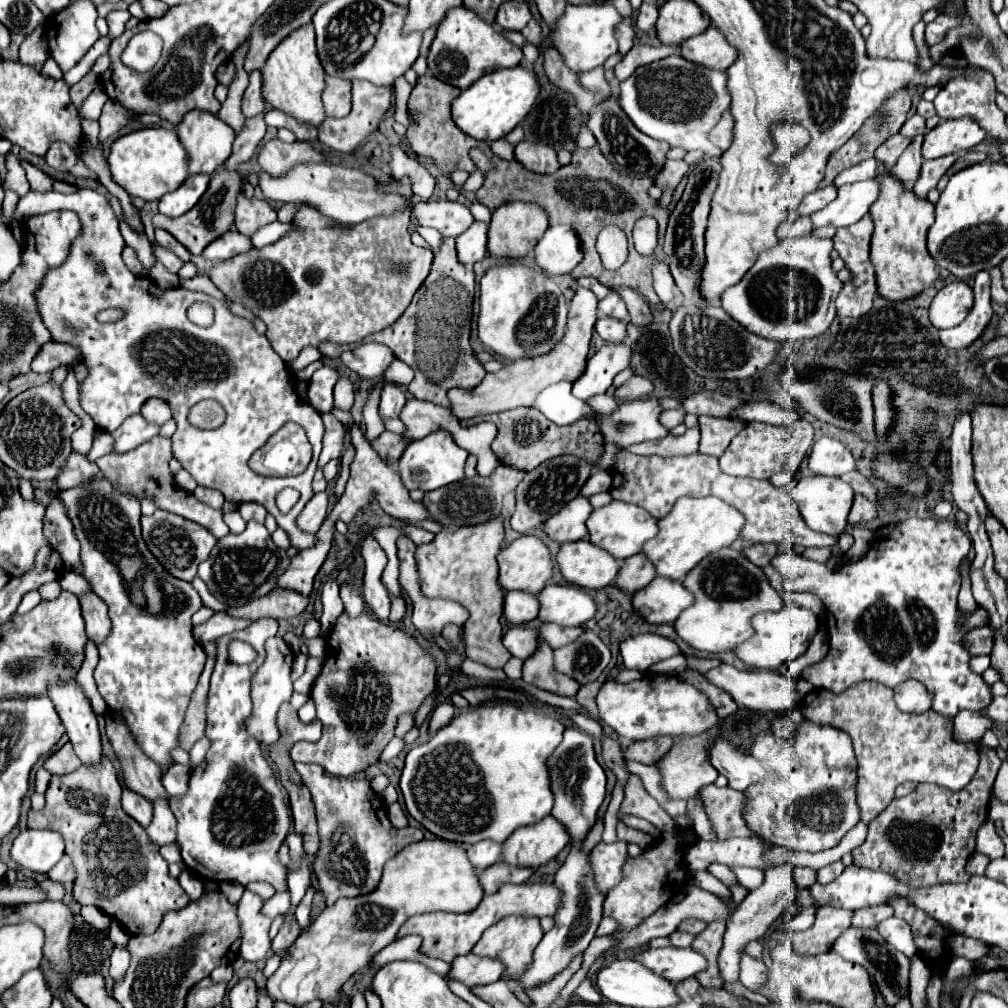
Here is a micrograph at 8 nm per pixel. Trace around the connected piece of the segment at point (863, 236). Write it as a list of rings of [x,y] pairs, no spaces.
[[[870,214],[864,216],[860,222],[840,228],[836,232],[834,240],[834,248],[838,250],[840,258],[844,260],[844,266],[850,270],[852,278],[848,282],[842,284],[842,290],[836,298],[836,308],[838,308],[838,316],[864,316],[864,312],[870,312],[872,308],[872,300],[876,296],[876,276],[874,276],[874,268],[870,264],[870,238],[872,238],[872,218]]]

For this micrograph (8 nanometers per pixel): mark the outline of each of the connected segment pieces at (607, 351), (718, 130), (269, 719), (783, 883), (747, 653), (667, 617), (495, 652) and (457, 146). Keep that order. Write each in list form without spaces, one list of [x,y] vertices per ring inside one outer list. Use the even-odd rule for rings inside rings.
[[[604,344],[586,366],[586,372],[574,382],[572,394],[588,400],[594,394],[604,394],[618,372],[630,366],[632,350],[628,344]]]
[[[730,110],[724,112],[722,120],[716,124],[716,128],[710,130],[708,138],[722,150],[726,150],[732,144],[732,130],[734,130],[734,118],[730,114]]]
[[[274,636],[266,642],[266,660],[264,660],[264,664],[252,676],[252,692],[250,692],[250,696],[252,696],[252,714],[248,716],[248,720],[244,724],[246,724],[248,734],[264,746],[274,744],[278,740],[276,712],[278,712],[280,704],[290,700],[290,696],[292,696],[292,680],[290,680],[292,662],[294,662],[294,654],[288,648],[288,644],[280,636]]]
[[[786,862],[782,866],[774,866],[764,870],[764,884],[752,892],[748,892],[748,896],[744,898],[744,902],[736,908],[736,912],[732,914],[732,918],[726,924],[726,934],[724,934],[724,946],[720,950],[720,972],[722,972],[722,980],[724,982],[734,982],[738,980],[738,972],[740,972],[740,954],[746,948],[746,944],[750,940],[756,940],[760,936],[764,936],[764,932],[770,928],[770,924],[782,916],[782,912],[794,902],[796,898],[796,888],[794,888],[794,864]]]
[[[786,602],[780,612],[758,612],[752,616],[752,628],[752,638],[736,646],[734,654],[752,668],[778,670],[784,662],[800,656],[808,648],[812,636],[818,630],[818,616],[806,608],[796,606],[794,602]]]
[[[654,578],[632,598],[636,612],[650,624],[672,624],[690,604],[692,594],[678,580],[668,578]]]
[[[502,516],[478,524],[478,526],[464,526],[464,528],[442,528],[434,542],[422,544],[416,548],[416,560],[418,560],[418,572],[420,572],[420,590],[424,592],[426,598],[444,598],[444,600],[454,600],[462,604],[468,612],[470,618],[464,622],[464,636],[466,636],[466,654],[470,660],[480,662],[488,668],[502,668],[512,654],[504,648],[502,644],[502,626],[500,626],[500,616],[502,616],[502,602],[504,602],[504,592],[498,584],[498,564],[496,564],[496,554],[500,550],[500,542],[504,538],[504,526],[502,526]]]
[[[424,74],[418,78],[418,84],[416,88],[412,90],[412,96],[408,100],[408,112],[412,114],[412,126],[408,128],[408,134],[410,134],[410,142],[412,142],[412,148],[416,154],[420,156],[430,156],[436,160],[438,164],[438,170],[442,174],[452,174],[454,170],[464,170],[468,174],[472,174],[476,170],[476,164],[472,162],[470,158],[470,150],[472,148],[480,148],[484,150],[484,154],[488,156],[494,163],[498,161],[496,156],[490,152],[490,146],[488,142],[480,142],[480,140],[472,140],[470,136],[464,136],[464,132],[460,132],[456,128],[456,124],[452,124],[452,118],[450,118],[450,104],[452,100],[460,94],[458,88],[450,86],[450,84],[444,84],[440,80],[436,80],[432,74]]]

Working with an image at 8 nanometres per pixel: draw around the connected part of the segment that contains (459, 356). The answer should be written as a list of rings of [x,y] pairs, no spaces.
[[[444,238],[438,250],[434,250],[434,262],[428,278],[414,294],[414,300],[404,312],[404,316],[396,324],[372,336],[366,336],[362,342],[378,342],[388,346],[396,358],[400,358],[414,370],[414,380],[408,386],[408,392],[414,398],[430,400],[434,404],[450,408],[450,388],[476,388],[486,374],[482,364],[474,358],[470,346],[472,300],[474,272],[470,268],[464,268],[456,260],[454,240]]]

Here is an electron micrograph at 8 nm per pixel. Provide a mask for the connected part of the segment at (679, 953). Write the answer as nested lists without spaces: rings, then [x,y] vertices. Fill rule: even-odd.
[[[676,946],[644,948],[636,954],[636,960],[670,982],[686,980],[706,968],[706,958],[702,954],[694,952],[692,948],[676,948]]]

